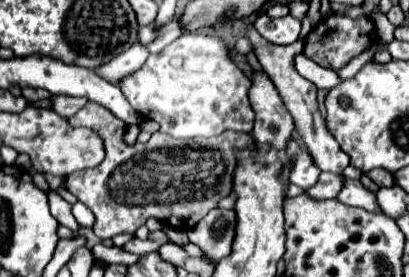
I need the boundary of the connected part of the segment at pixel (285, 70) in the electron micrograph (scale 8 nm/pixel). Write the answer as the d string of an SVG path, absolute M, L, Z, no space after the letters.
M249 29L247 31L247 37L251 39L251 43L255 45L255 55L259 59L259 63L263 65L265 73L269 75L269 79L273 79L285 107L289 109L289 113L293 115L295 119L295 127L297 127L297 133L301 135L303 143L307 145L309 149L309 155L313 157L313 163L321 169L321 171L329 171L329 173L343 173L343 169L349 165L349 155L345 155L339 147L337 147L337 141L333 139L333 135L327 131L325 127L325 121L317 109L317 87L303 79L295 65L293 65L293 59L295 55L299 55L303 51L303 43L297 41L293 45L275 45L275 43L269 43L265 41L255 29Z

